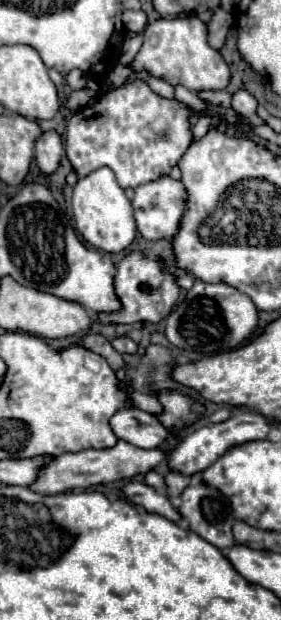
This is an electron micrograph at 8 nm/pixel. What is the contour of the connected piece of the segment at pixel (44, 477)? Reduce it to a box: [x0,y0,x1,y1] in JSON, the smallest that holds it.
[29,440,165,494]

